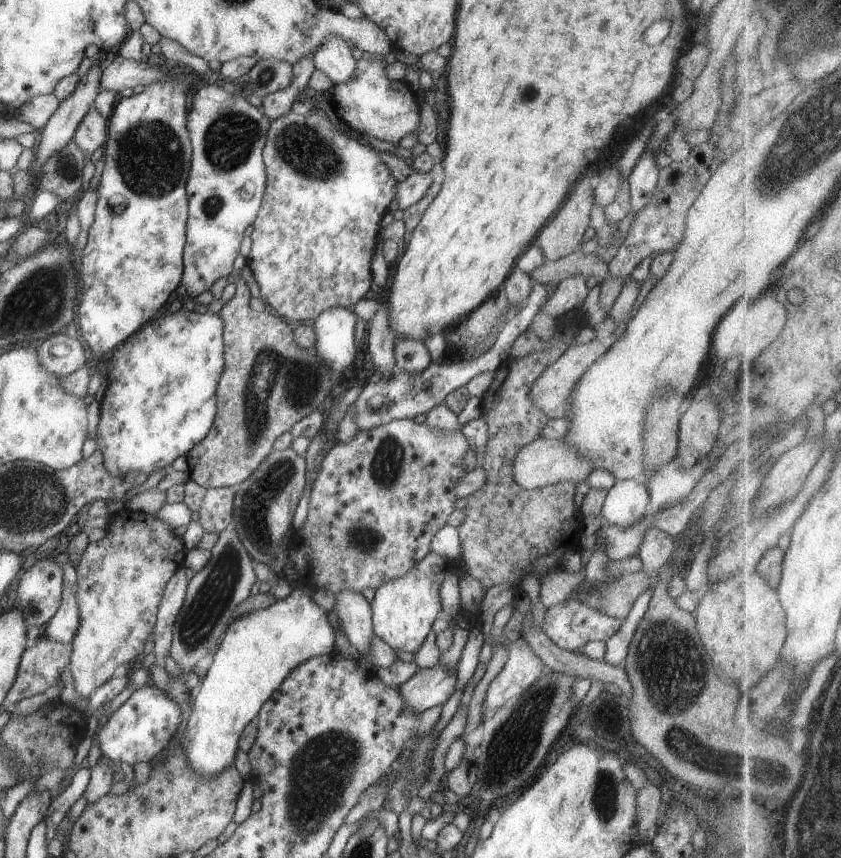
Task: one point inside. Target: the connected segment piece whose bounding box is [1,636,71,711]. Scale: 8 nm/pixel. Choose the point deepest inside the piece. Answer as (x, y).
(40, 666)

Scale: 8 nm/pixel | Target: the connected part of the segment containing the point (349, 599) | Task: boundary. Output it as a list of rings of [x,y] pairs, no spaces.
[[[340,591],[335,594],[334,609],[340,619],[340,628],[361,656],[370,650],[373,634],[371,606],[360,592]]]

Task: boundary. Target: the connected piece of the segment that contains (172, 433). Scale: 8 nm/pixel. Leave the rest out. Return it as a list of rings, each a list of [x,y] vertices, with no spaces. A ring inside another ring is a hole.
[[[180,309],[175,313],[164,314],[160,318],[151,319],[141,326],[134,334],[131,334],[120,346],[112,357],[106,362],[106,373],[109,380],[105,396],[102,398],[100,420],[97,426],[95,441],[98,450],[103,458],[105,469],[114,476],[125,475],[129,472],[152,474],[172,464],[176,458],[187,455],[211,429],[217,413],[217,386],[225,367],[224,341],[223,341],[223,320],[217,313],[201,314],[198,311],[184,311]]]

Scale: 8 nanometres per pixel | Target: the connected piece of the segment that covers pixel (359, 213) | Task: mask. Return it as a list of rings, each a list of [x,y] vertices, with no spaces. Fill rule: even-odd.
[[[290,109],[285,115],[271,121],[263,148],[263,161],[267,174],[266,188],[262,202],[254,219],[254,230],[251,234],[252,249],[247,256],[247,264],[254,273],[254,278],[260,288],[260,298],[267,308],[280,315],[287,322],[297,325],[306,320],[316,320],[319,314],[332,307],[352,308],[361,298],[366,296],[368,290],[374,289],[373,274],[371,271],[372,257],[379,241],[381,220],[387,213],[390,202],[395,198],[395,186],[397,180],[392,177],[388,167],[382,163],[378,152],[358,142],[358,138],[350,137],[334,128],[325,116],[309,113],[307,115],[296,114]]]

